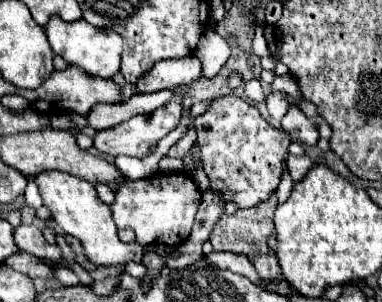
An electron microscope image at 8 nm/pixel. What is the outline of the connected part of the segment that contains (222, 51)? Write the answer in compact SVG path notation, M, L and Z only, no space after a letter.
M208 28L200 36L200 42L198 42L194 54L202 62L202 78L210 78L210 76L216 76L222 70L222 66L226 64L226 60L230 56L230 46L226 44L226 40L220 34L216 34L214 30Z

